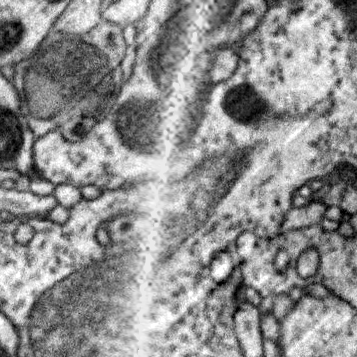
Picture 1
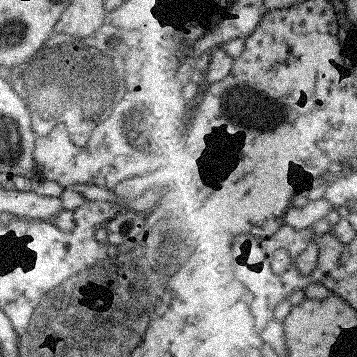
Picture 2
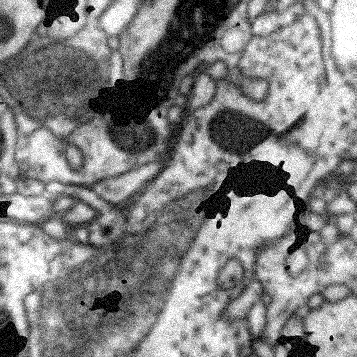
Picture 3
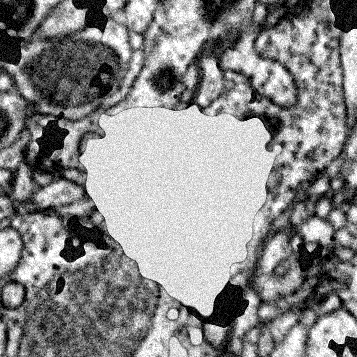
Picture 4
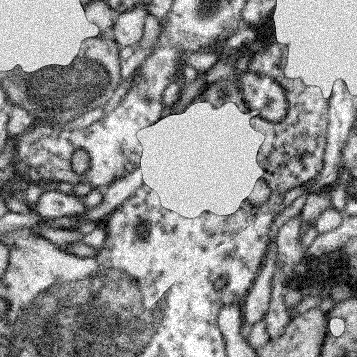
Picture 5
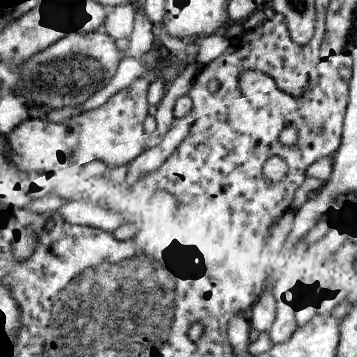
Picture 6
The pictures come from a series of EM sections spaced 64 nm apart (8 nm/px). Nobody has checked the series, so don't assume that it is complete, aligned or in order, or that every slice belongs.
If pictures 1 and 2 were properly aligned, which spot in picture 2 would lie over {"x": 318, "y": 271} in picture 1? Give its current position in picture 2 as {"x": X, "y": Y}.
{"x": 316, "y": 268}

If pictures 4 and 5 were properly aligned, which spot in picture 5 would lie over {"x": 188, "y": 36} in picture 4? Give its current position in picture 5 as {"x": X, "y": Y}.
{"x": 175, "y": 49}

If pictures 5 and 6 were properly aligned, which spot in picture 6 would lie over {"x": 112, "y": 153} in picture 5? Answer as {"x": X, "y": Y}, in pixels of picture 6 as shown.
{"x": 102, "y": 145}

